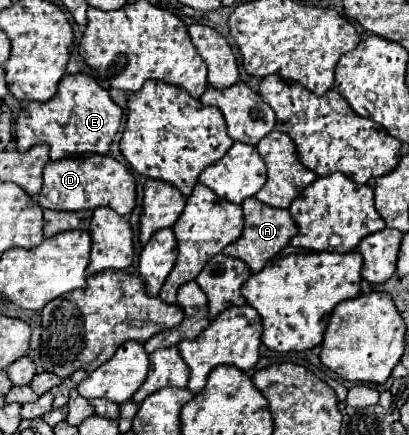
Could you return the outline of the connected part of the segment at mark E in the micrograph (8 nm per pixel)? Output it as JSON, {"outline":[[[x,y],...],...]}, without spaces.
{"outline":[[[66,74],[60,80],[60,90],[48,102],[28,102],[16,120],[16,150],[26,152],[44,142],[50,150],[50,160],[62,160],[84,154],[106,154],[122,120],[122,108],[110,98],[108,90],[88,74]]]}

